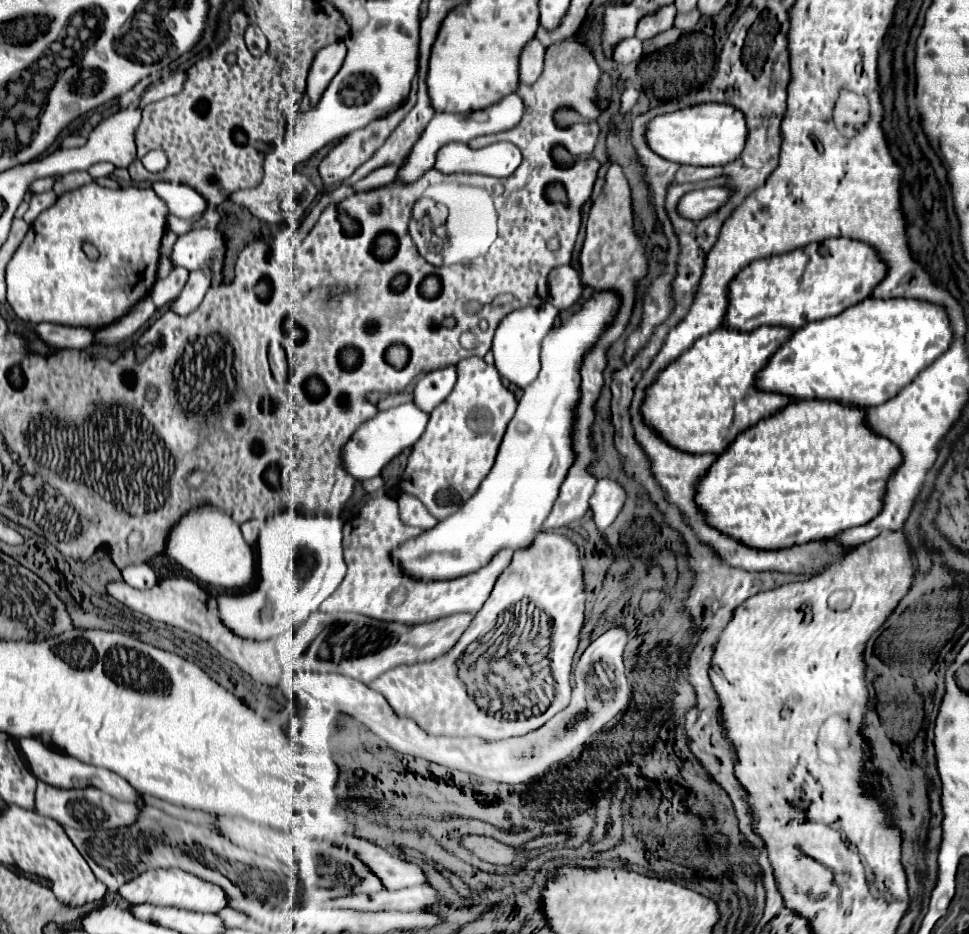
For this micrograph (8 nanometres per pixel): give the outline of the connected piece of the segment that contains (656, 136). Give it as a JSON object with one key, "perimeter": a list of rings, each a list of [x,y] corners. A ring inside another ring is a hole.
{"perimeter":[[[700,104],[700,106],[690,106],[678,112],[662,114],[662,116],[656,116],[646,128],[646,142],[656,154],[672,162],[692,164],[692,166],[724,166],[736,160],[740,152],[744,150],[746,138],[748,138],[748,126],[744,120],[744,112],[738,112],[730,104]]]}

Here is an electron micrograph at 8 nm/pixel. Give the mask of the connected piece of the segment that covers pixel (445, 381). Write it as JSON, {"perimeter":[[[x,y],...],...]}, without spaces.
{"perimeter":[[[448,366],[442,370],[434,370],[426,374],[414,388],[414,402],[426,410],[432,412],[436,404],[440,404],[454,388],[456,384],[456,368]]]}

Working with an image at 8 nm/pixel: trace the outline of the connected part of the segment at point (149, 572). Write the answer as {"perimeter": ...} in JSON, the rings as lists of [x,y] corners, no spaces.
{"perimeter":[[[148,564],[128,566],[122,570],[122,576],[124,576],[126,584],[130,584],[132,588],[138,588],[138,590],[146,590],[156,584],[156,574]]]}

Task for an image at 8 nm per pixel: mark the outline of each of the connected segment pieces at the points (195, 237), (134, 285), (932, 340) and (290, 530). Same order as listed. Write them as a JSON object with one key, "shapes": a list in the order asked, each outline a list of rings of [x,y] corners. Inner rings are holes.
{"shapes":[[[[192,230],[178,238],[178,266],[196,270],[208,266],[212,270],[212,284],[222,282],[222,244],[218,230]]],[[[96,182],[92,184],[86,184],[86,186],[80,186],[76,190],[70,190],[66,194],[62,194],[54,206],[50,206],[48,210],[44,210],[36,220],[34,224],[30,226],[30,230],[26,232],[22,244],[18,246],[18,250],[14,252],[12,260],[8,262],[6,266],[6,284],[8,284],[8,304],[12,306],[12,310],[16,312],[18,318],[22,320],[28,320],[28,322],[56,322],[56,324],[70,324],[70,326],[88,326],[88,328],[98,328],[98,326],[108,326],[112,322],[116,322],[120,316],[128,314],[130,308],[140,300],[144,298],[146,294],[150,294],[152,290],[152,284],[156,280],[156,262],[158,262],[158,248],[160,248],[160,240],[162,240],[162,234],[164,234],[164,228],[166,228],[166,216],[168,216],[168,208],[164,206],[164,202],[156,196],[156,192],[152,188],[136,188],[136,186],[130,186],[130,188],[118,188],[118,190],[112,190],[112,188],[104,188],[104,186],[98,186]],[[82,244],[94,244],[100,252],[100,258],[98,260],[90,260],[84,250],[80,248]]],[[[866,298],[838,316],[812,322],[794,332],[758,374],[756,386],[766,392],[784,392],[798,400],[840,400],[870,408],[896,396],[950,344],[952,328],[944,308],[936,308],[926,300]]],[[[294,510],[266,520],[258,538],[258,568],[264,580],[252,592],[220,596],[222,622],[238,636],[252,640],[268,640],[300,626],[344,580],[342,526],[340,518],[310,518]],[[264,582],[270,582],[270,586],[264,586]]]]}

